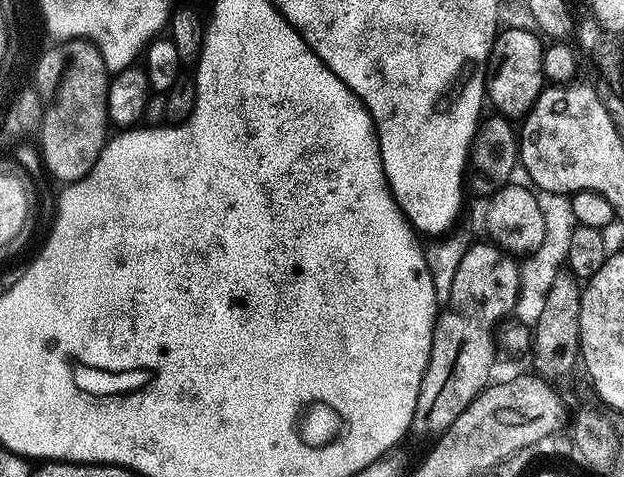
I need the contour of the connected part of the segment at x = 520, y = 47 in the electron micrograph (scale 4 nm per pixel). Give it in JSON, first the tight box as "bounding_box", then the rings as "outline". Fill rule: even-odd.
{"bounding_box":[487,27,547,121],"outline":[[[513,27],[510,31],[502,30],[497,38],[493,40],[493,54],[491,56],[492,62],[497,62],[497,68],[492,68],[491,74],[487,79],[487,99],[493,107],[498,116],[504,117],[510,121],[520,120],[522,117],[528,115],[530,109],[535,105],[535,101],[545,90],[547,80],[543,73],[543,61],[541,56],[543,54],[543,43],[537,40],[539,38],[536,30],[524,31],[521,27]]]}

